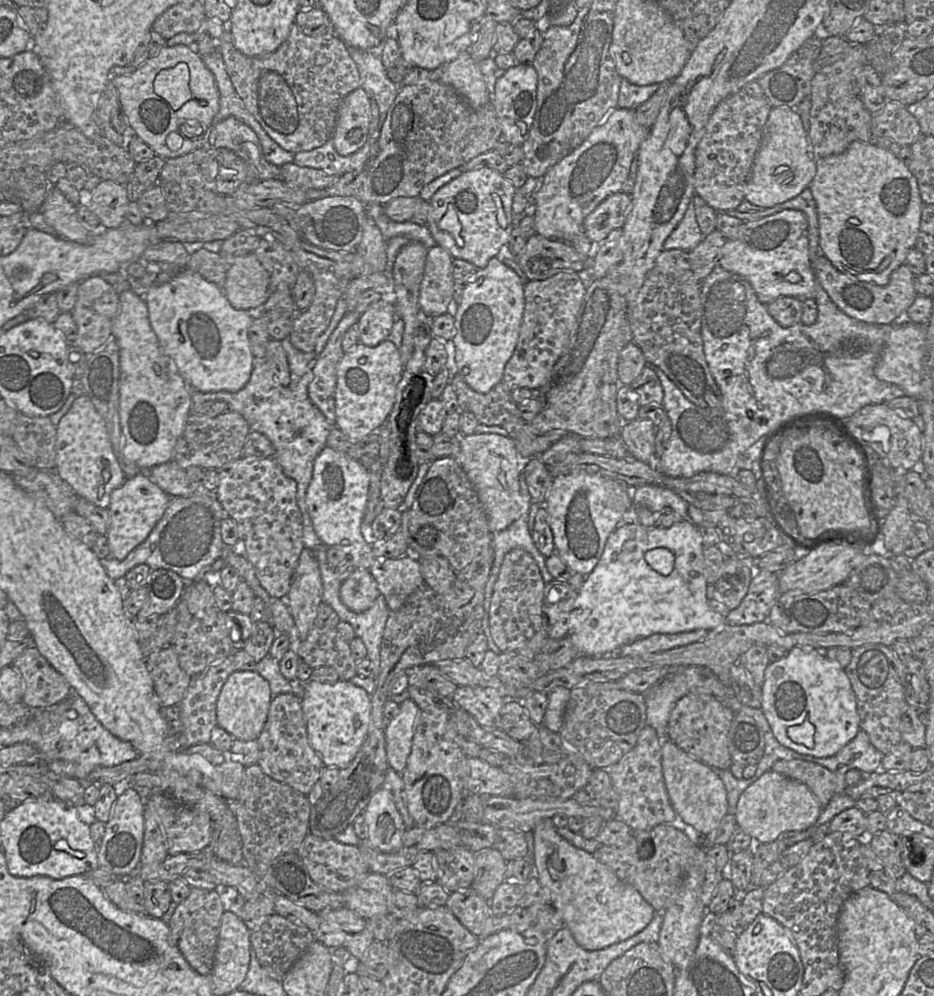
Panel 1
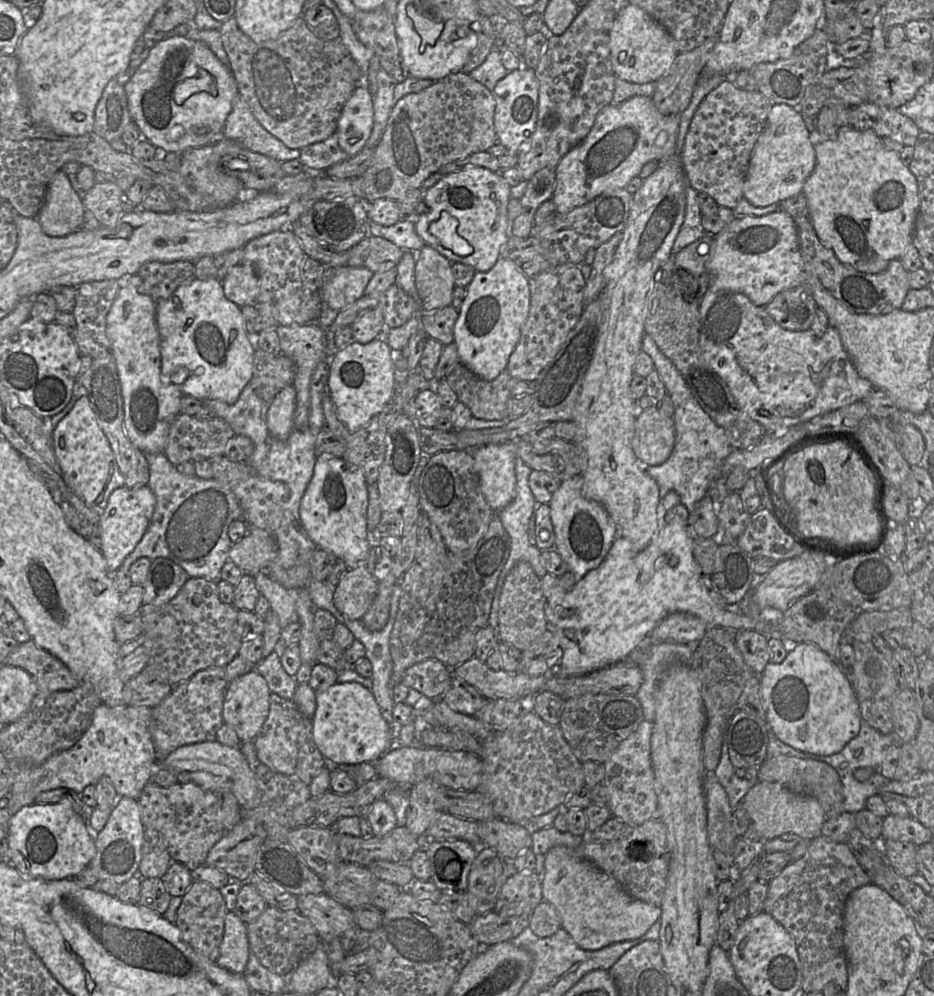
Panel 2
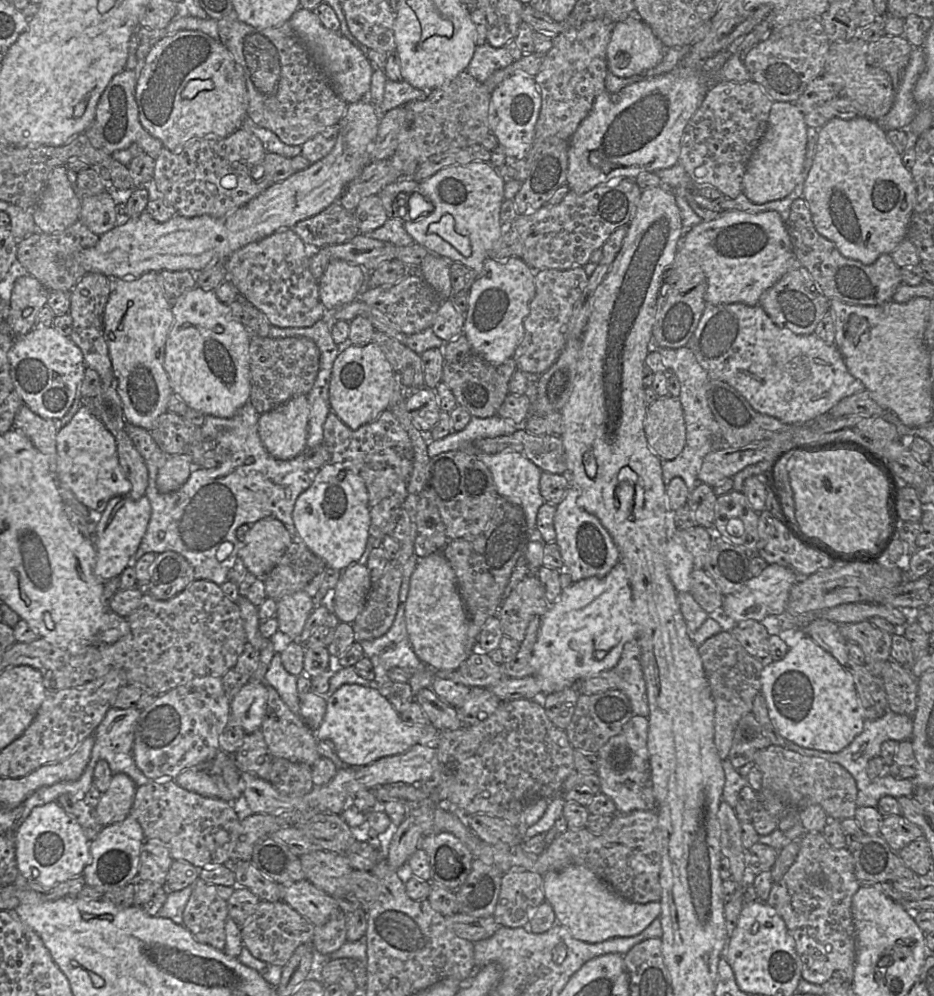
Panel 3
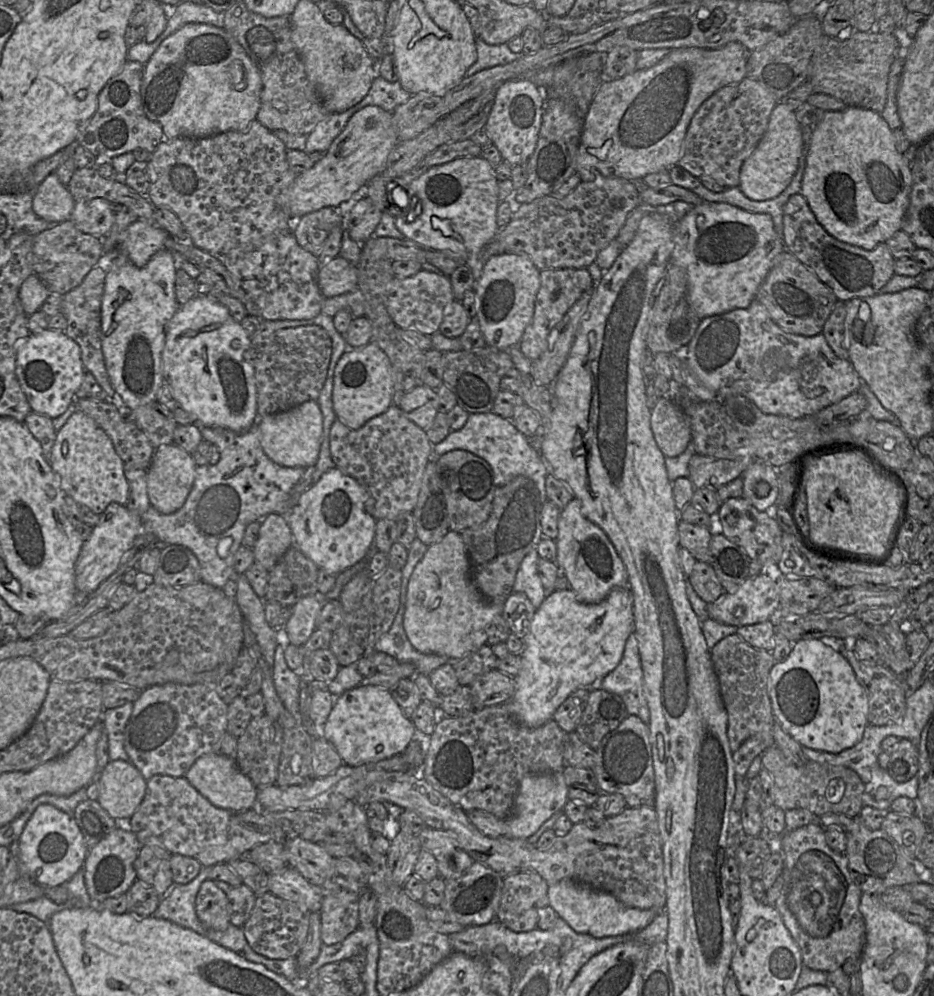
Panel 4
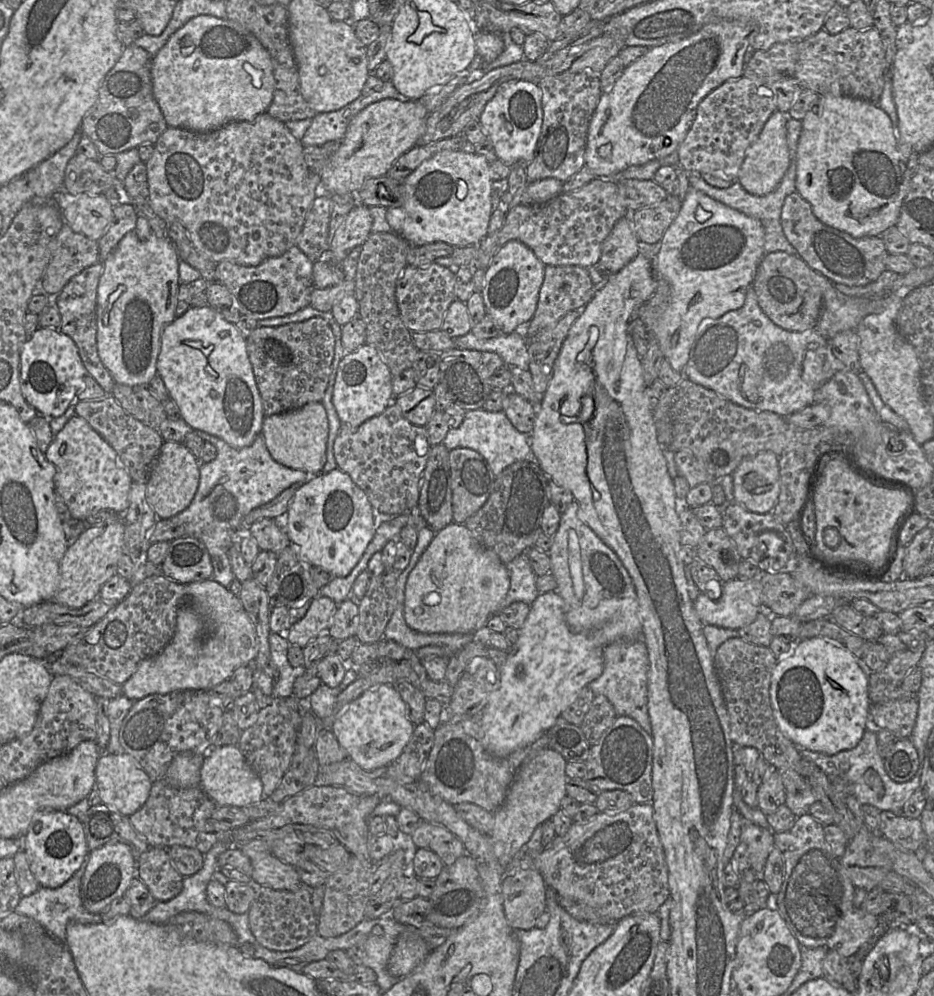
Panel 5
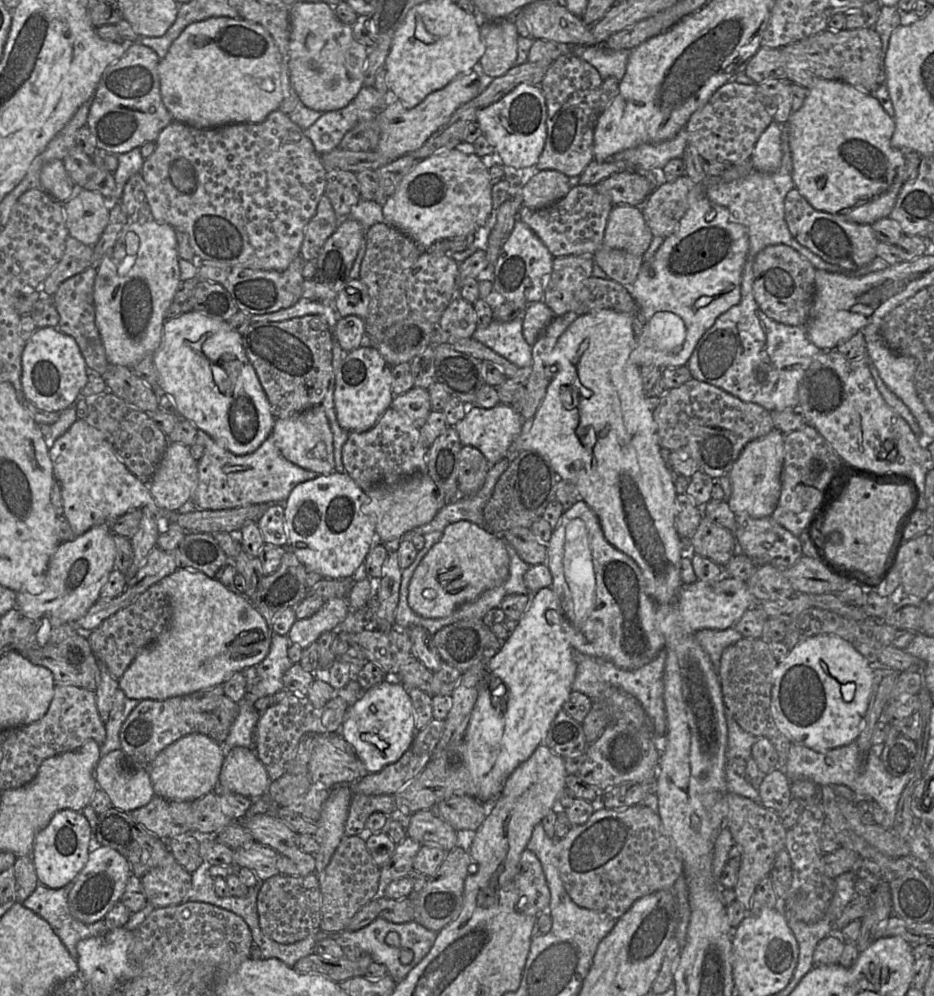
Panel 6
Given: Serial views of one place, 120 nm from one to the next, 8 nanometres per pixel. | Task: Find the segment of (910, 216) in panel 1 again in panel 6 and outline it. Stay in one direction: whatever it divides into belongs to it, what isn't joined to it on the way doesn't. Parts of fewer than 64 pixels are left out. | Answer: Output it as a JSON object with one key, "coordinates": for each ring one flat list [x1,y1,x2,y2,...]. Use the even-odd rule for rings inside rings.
{"coordinates":[[821,79,808,89,800,109,792,112,784,125,788,126,789,132,794,188,815,210,869,225,889,216,904,184,906,161,901,151,890,143,895,130,894,120,872,93,842,81]]}

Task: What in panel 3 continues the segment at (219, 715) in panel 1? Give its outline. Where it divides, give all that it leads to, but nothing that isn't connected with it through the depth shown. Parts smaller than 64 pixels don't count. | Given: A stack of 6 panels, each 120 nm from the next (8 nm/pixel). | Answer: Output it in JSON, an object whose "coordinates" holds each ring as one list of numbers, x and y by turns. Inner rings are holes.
{"coordinates":[[247,682,230,700,231,715,240,721,245,734,259,730,266,711,267,690,263,682]]}

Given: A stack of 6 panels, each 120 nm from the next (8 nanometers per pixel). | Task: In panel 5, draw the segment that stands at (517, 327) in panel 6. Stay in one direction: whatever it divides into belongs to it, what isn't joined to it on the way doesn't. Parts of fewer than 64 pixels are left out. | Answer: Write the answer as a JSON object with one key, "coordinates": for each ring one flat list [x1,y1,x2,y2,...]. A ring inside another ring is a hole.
{"coordinates":[[517,328,509,334,503,333,488,339,477,338,470,331,454,340,456,348,495,352,504,360,506,365,522,370,529,369,528,340,521,328]]}

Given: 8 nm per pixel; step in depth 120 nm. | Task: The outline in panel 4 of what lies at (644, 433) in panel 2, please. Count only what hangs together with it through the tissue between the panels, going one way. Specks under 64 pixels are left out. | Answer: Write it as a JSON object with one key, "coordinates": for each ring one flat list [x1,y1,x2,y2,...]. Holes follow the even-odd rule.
{"coordinates":[[660,397,651,409,651,430,665,457,682,454,691,441,689,421,681,408,670,398]]}

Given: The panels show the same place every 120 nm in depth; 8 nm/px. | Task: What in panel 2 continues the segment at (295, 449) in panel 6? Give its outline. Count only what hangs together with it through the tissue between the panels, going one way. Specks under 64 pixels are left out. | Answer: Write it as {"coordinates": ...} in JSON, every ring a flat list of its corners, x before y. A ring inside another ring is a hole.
{"coordinates":[[293,385,285,386,270,403,267,411,267,427,271,435,285,440,294,429,296,410,296,389]]}

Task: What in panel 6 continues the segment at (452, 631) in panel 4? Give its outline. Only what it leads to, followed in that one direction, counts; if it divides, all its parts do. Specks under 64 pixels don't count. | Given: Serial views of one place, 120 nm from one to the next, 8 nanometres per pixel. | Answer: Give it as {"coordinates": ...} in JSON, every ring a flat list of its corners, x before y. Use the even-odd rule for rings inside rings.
{"coordinates":[[469,521,451,523,415,569,408,587,408,605,423,618,443,618,484,591,503,584,510,559,504,539]]}

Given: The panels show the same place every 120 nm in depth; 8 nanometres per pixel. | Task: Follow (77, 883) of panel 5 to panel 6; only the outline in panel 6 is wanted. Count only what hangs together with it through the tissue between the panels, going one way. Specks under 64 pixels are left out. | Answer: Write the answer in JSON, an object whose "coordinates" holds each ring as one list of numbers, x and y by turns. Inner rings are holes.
{"coordinates":[[70,882,58,889,38,884,22,905,49,923,70,956,77,960,77,943,86,938,104,934,108,928,103,919,86,924,75,919,68,908,68,894,73,886]]}

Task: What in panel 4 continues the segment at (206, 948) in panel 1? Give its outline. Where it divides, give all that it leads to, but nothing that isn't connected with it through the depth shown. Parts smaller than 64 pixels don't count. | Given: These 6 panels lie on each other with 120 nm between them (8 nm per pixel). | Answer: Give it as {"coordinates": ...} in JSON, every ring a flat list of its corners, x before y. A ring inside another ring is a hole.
{"coordinates":[[207,879,201,884,195,910,206,928,225,931,230,925,227,896,213,880]]}

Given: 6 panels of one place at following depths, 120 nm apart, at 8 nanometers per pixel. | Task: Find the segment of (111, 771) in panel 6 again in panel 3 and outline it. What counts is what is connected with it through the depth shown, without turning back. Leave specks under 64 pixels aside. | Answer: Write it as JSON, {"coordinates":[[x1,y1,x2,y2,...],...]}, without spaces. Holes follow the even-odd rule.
{"coordinates":[[124,773,112,775,109,788,101,793,95,807,99,822,103,826,123,821,130,813,137,786]]}

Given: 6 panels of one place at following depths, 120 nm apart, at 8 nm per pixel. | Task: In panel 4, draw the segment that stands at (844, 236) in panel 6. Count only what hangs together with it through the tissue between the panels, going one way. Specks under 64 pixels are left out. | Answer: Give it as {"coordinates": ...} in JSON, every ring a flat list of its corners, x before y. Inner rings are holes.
{"coordinates":[[792,195,783,208,783,244,824,283,837,300,847,302,854,298,872,297,878,294,894,275,894,261,886,243,879,243,872,250,846,244,829,235,817,222,805,198]]}

